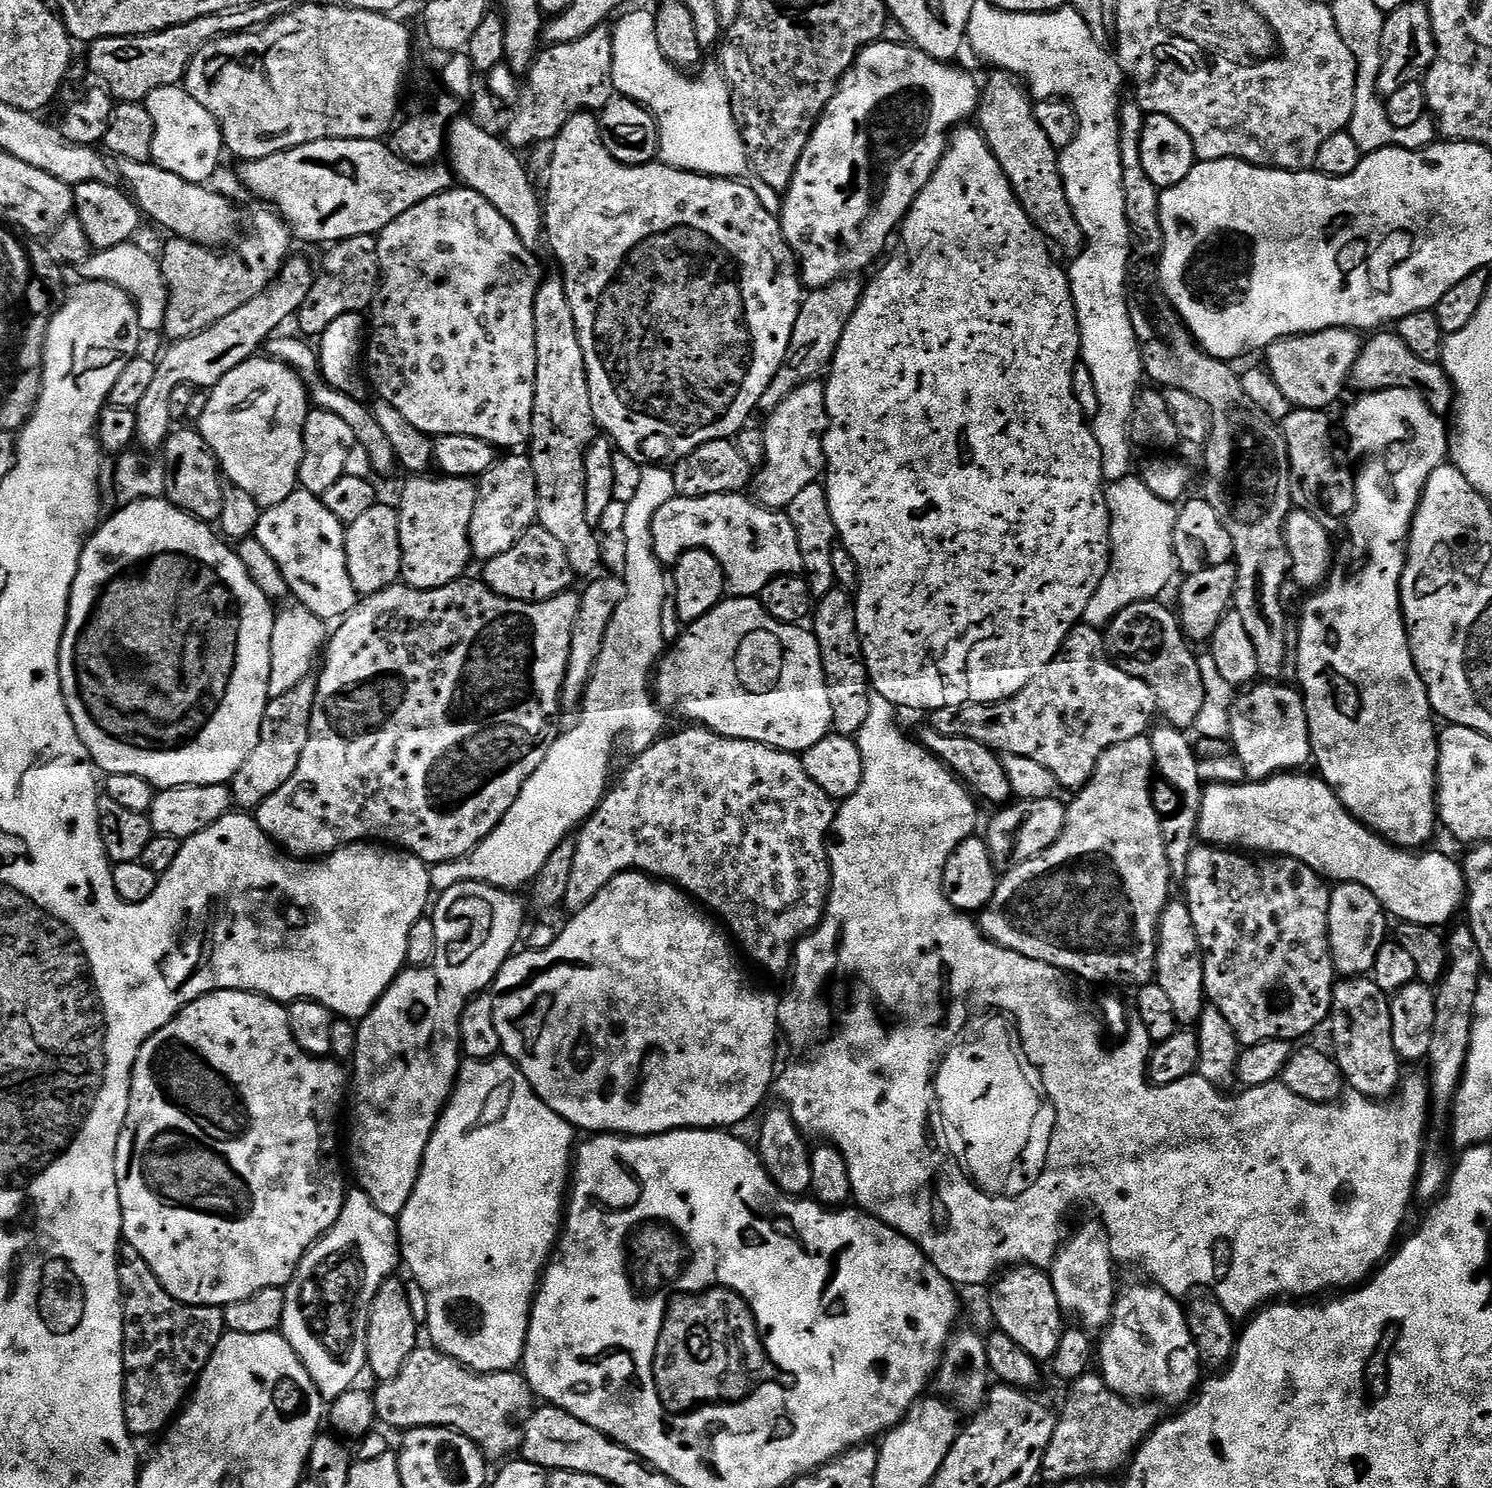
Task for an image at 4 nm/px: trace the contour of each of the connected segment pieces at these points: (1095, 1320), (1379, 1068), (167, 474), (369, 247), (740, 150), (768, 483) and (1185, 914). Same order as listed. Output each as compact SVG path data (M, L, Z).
M1099 1219L1084 1220L1060 1245L1050 1265L1050 1277L1061 1310L1069 1317L1077 1316L1079 1323L1089 1330L1103 1330L1108 1326L1116 1305L1116 1272L1108 1231Z
M1344 978L1332 989L1332 1010L1330 1025L1332 1024L1332 1048L1336 1065L1340 1068L1341 1077L1347 1087L1353 1092L1367 1096L1369 1100L1381 1101L1391 1097L1397 1091L1402 1078L1402 1061L1394 1050L1394 1030L1390 1018L1389 993L1384 992L1371 978Z
M177 427L164 439L162 463L164 465L163 499L181 508L189 516L205 522L216 522L221 514L222 473L216 456L195 427Z
M359 236L346 238L331 245L315 269L306 302L302 302L296 313L295 323L300 323L299 331L308 338L319 338L324 331L342 314L363 313L371 309L376 289L380 287L380 263L376 253L376 236Z
M628 12L620 21L617 22L616 28L612 32L612 86L619 95L628 96L632 100L637 100L649 109L653 116L656 117L656 124L660 128L660 154L659 159L672 168L681 168L683 172L698 172L702 176L724 176L727 180L744 180L750 172L748 163L748 151L740 137L740 131L736 125L736 119L732 113L732 89L728 86L728 81L723 75L712 72L704 72L701 76L696 76L691 80L688 76L683 76L681 69L665 58L662 50L656 41L656 21L653 13L648 12Z
M819 379L798 386L763 421L766 454L754 476L754 496L766 508L786 510L806 486L821 479L824 467L824 435L828 432L828 411L824 384Z
M1180 898L1169 899L1160 919L1160 936L1156 939L1155 983L1166 990L1170 1006L1174 1009L1177 1025L1196 1026L1206 1007L1204 995L1204 955L1200 953L1194 930L1194 918L1190 918L1187 903Z

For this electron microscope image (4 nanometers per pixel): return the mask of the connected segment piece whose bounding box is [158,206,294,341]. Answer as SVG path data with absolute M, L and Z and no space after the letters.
M260 206L260 209L252 216L252 229L248 237L237 246L233 252L228 250L217 250L212 246L196 244L193 240L181 240L179 238L168 238L164 249L158 252L160 269L164 275L164 285L168 291L168 305L164 315L163 335L168 335L169 341L190 338L226 318L226 314L234 314L238 306L246 306L250 298L258 298L262 290L272 279L280 273L285 260L289 259L288 247L294 244L294 237L288 231L288 225L281 218L280 213L268 206Z

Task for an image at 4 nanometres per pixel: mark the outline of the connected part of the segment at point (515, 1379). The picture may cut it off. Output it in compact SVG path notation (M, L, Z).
M416 1347L394 1378L375 1385L372 1397L375 1419L399 1430L453 1428L473 1440L485 1457L511 1457L518 1448L517 1433L512 1433L512 1419L534 1400L523 1371L476 1372L436 1347L427 1347Z

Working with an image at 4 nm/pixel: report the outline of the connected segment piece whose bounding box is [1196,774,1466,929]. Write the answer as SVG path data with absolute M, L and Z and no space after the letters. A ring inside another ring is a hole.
M1281 774L1269 780L1239 784L1207 785L1196 827L1199 839L1205 845L1219 846L1225 850L1241 848L1256 854L1283 854L1310 866L1310 870L1323 876L1325 881L1366 886L1366 890L1370 890L1370 894L1382 902L1389 917L1405 924L1439 929L1440 924L1453 923L1451 920L1456 911L1459 908L1461 911L1466 904L1464 870L1457 861L1455 864L1444 852L1409 850L1389 844L1377 832L1370 831L1361 820L1351 816L1331 786L1319 775L1300 775L1304 774Z

